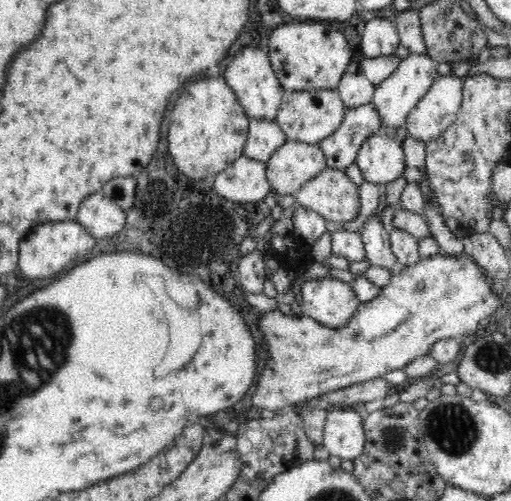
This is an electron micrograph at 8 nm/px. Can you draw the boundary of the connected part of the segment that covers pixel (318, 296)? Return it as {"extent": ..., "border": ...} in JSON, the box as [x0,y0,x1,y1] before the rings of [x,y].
{"extent":[301,276,361,329],"border":[[[331,276],[302,282],[301,293],[303,315],[330,329],[342,329],[361,304],[349,283]]]}

